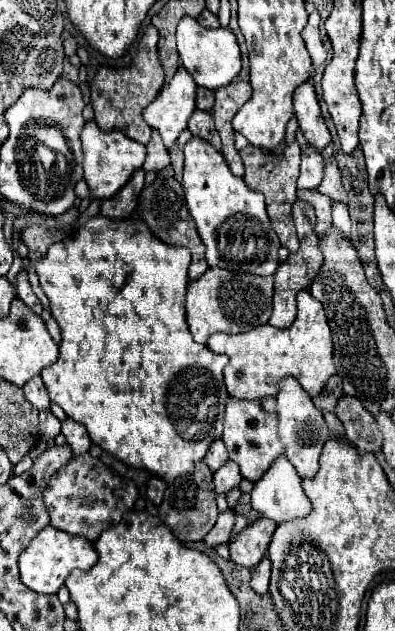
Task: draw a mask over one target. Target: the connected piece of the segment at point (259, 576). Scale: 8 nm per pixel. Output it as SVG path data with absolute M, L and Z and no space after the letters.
M264 556L264 560L252 570L250 586L254 588L256 594L266 594L268 582L270 582L270 560L268 560L268 556Z

